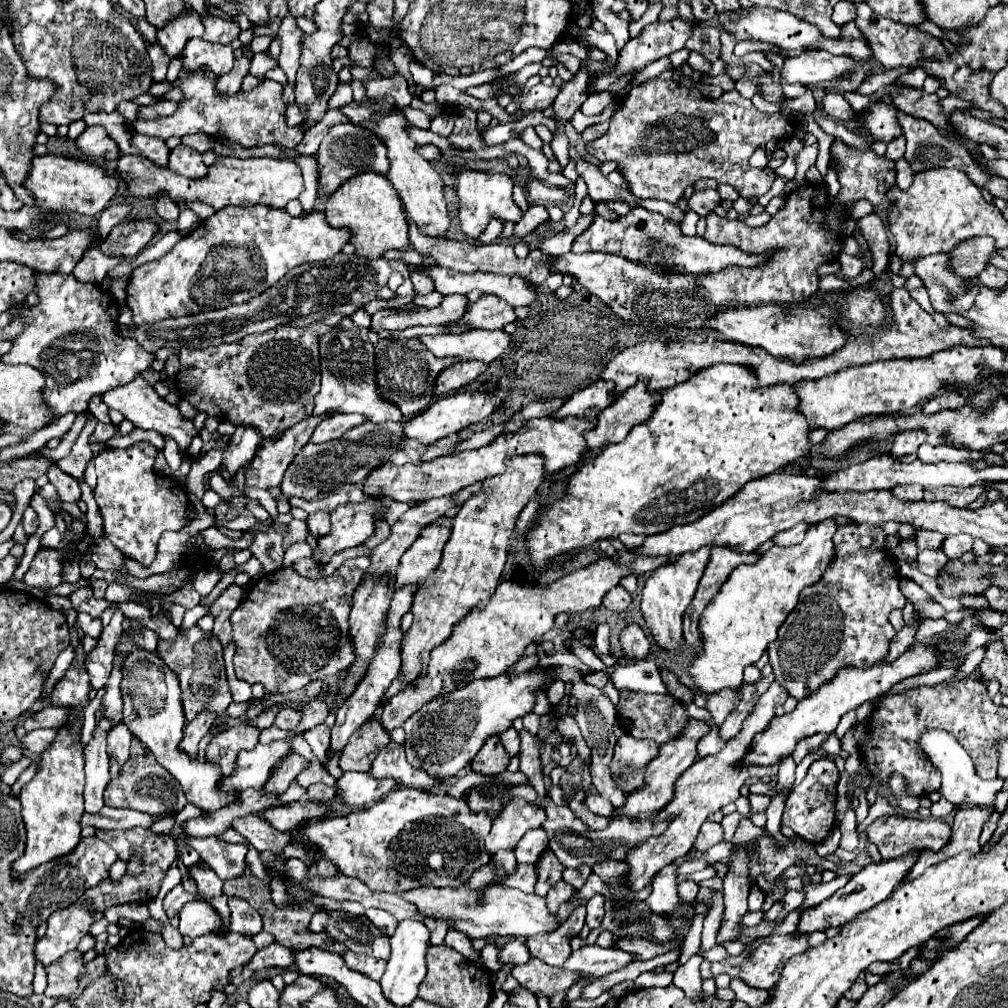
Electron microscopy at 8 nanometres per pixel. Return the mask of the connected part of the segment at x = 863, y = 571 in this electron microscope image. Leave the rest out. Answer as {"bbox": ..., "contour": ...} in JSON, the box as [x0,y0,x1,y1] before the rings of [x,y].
{"bbox":[767,523,905,701],"contour":[[[849,523],[837,529],[835,543],[835,561],[827,567],[827,573],[815,583],[803,589],[799,595],[799,605],[789,613],[785,623],[779,627],[777,639],[767,645],[769,663],[773,665],[775,681],[787,689],[797,701],[805,699],[841,667],[869,667],[889,653],[889,643],[895,635],[893,625],[889,623],[889,613],[893,609],[905,607],[905,597],[899,591],[899,573],[889,555],[881,549],[885,533],[875,525]]]}

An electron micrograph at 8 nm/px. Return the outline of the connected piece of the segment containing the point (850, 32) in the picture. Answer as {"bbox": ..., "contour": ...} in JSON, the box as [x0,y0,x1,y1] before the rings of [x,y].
{"bbox":[819,23,871,61],"contour":[[[845,23],[841,25],[841,35],[839,39],[821,39],[819,49],[829,51],[833,55],[847,55],[857,61],[869,61],[871,53],[867,53],[867,41],[859,37],[859,29],[855,29],[855,23]]]}

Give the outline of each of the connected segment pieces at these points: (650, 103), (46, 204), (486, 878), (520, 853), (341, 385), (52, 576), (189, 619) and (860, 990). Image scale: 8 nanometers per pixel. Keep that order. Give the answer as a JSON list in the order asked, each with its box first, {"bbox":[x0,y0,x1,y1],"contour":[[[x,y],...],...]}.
[{"bbox":[587,79,797,203],"contour":[[[653,79],[631,89],[617,113],[611,117],[611,127],[607,135],[587,143],[587,153],[601,163],[615,161],[621,173],[627,177],[629,187],[637,199],[661,199],[675,203],[679,197],[683,197],[683,191],[689,185],[703,177],[715,179],[717,183],[733,185],[741,197],[749,199],[765,195],[775,181],[775,173],[771,173],[769,169],[749,167],[747,161],[753,151],[767,141],[783,141],[793,137],[795,133],[797,127],[783,115],[759,113],[753,103],[749,99],[743,99],[737,91],[727,91],[717,99],[709,99],[697,91],[689,91],[687,95],[687,87],[679,85],[677,81]]]},{"bbox":[25,155,117,217],"contour":[[[63,155],[33,157],[33,169],[25,185],[35,193],[35,201],[41,211],[75,211],[87,217],[99,215],[117,191],[117,179],[105,175],[95,161],[71,159]]]},{"bbox":[468,864,495,888],"contour":[[[487,864],[481,869],[475,871],[468,881],[468,887],[479,888],[484,884],[488,884],[493,879],[495,872],[495,866],[493,864]]]},{"bbox":[515,827,547,863],"contour":[[[543,827],[531,829],[529,833],[523,835],[523,841],[517,843],[515,847],[515,855],[517,855],[517,863],[535,863],[543,849],[547,849],[547,833]]]},{"bbox":[313,317,401,423],"contour":[[[343,317],[331,331],[319,337],[321,357],[321,391],[315,397],[313,415],[323,417],[329,409],[341,409],[343,413],[365,413],[373,423],[401,421],[401,411],[381,399],[375,383],[375,347],[367,337],[367,329],[355,325],[349,317]]]},{"bbox":[25,549,63,589],"contour":[[[39,549],[31,569],[25,575],[25,583],[39,589],[55,589],[63,583],[61,579],[61,559],[53,549]]]},{"bbox":[181,605,211,629],"contour":[[[197,605],[193,609],[187,610],[183,618],[183,627],[181,627],[181,629],[191,628],[194,624],[197,623],[198,619],[202,618],[209,612],[210,607],[211,605],[207,608]]]},{"bbox":[843,973,867,1001],"contour":[[[861,973],[859,977],[857,977],[857,981],[851,985],[851,989],[847,989],[845,991],[845,995],[843,997],[847,997],[847,999],[853,999],[853,1001],[857,1001],[863,993],[867,991],[867,983],[865,983],[865,973]]]}]

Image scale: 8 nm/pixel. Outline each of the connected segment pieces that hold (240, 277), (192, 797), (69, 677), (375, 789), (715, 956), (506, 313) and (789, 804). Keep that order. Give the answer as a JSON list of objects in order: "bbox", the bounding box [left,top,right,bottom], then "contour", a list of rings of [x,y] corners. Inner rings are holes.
[{"bbox":[127,205,351,321],"contour":[[[251,205],[243,209],[227,207],[205,219],[189,235],[181,237],[177,245],[161,259],[137,267],[127,285],[127,303],[133,317],[161,317],[161,321],[243,303],[263,293],[263,289],[275,285],[275,281],[279,281],[289,269],[307,261],[323,261],[333,257],[343,249],[345,243],[349,243],[349,239],[351,231],[345,227],[331,227],[321,211],[291,217],[285,209],[271,209],[269,205]]]},{"bbox":[121,649,239,811],"contour":[[[135,649],[123,663],[123,683],[121,683],[121,693],[123,693],[123,723],[131,729],[131,733],[135,737],[141,739],[143,745],[147,745],[147,749],[155,755],[155,759],[159,761],[159,765],[163,765],[183,787],[185,797],[189,803],[195,803],[199,809],[203,811],[217,811],[229,803],[233,803],[237,799],[239,793],[225,793],[219,789],[219,781],[223,779],[221,767],[213,761],[199,761],[189,757],[187,753],[183,753],[179,749],[179,743],[183,739],[183,727],[185,727],[185,713],[183,713],[183,705],[181,705],[181,689],[179,689],[179,679],[177,675],[157,657],[157,653],[149,653],[145,649]]]},{"bbox":[51,667,91,707],"contour":[[[71,667],[51,691],[51,703],[61,707],[75,707],[75,703],[87,701],[89,691],[91,687],[89,687],[87,671]]]},{"bbox":[337,773,397,807],"contour":[[[345,773],[337,785],[341,789],[337,799],[341,799],[347,807],[365,807],[383,799],[397,787],[397,781],[389,777],[375,779],[371,773]]]},{"bbox":[697,945,727,961],"contour":[[[713,945],[709,951],[697,951],[697,955],[701,955],[707,959],[707,961],[723,961],[723,957],[727,957],[727,951],[721,947],[721,945]]]},{"bbox":[449,295,517,330],"contour":[[[481,295],[479,301],[475,301],[469,309],[467,309],[467,315],[461,317],[461,321],[455,321],[455,323],[449,323],[449,325],[457,325],[457,323],[469,323],[471,327],[481,327],[481,329],[495,330],[501,329],[503,325],[515,321],[517,315],[515,315],[515,309],[499,299],[497,295]]]},{"bbox":[781,757,837,843],"contour":[[[823,757],[815,759],[805,775],[805,779],[789,793],[785,801],[785,811],[783,811],[783,821],[781,825],[789,825],[795,835],[809,843],[819,843],[825,839],[825,835],[831,831],[835,823],[835,789],[837,789],[837,767],[835,761]]]}]

